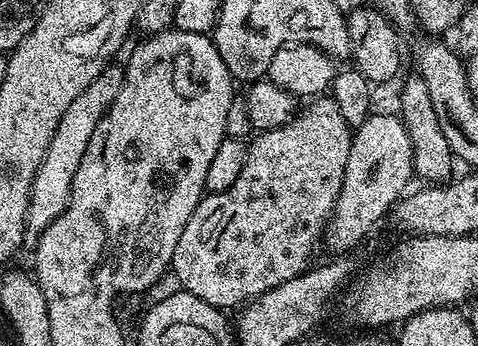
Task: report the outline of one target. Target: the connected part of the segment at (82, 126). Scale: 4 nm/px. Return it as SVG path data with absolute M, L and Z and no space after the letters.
M111 62L88 86L88 90L84 90L84 94L80 94L80 98L76 98L76 102L72 102L68 110L64 110L60 126L56 126L56 134L52 134L52 142L44 154L44 162L40 162L40 170L36 170L36 178L32 182L26 215L27 245L37 244L38 235L56 218L60 218L60 214L68 206L72 178L76 178L76 166L80 166L80 158L84 158L84 150L88 150L88 138L92 138L92 130L96 130L100 118L106 116L116 94L120 94L120 86L125 77L123 65Z

